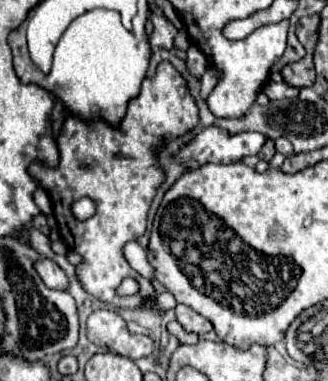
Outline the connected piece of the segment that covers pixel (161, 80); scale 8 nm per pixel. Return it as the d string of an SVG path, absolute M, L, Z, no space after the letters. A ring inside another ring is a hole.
M162 62L156 70L156 76L142 82L142 90L130 102L120 128L110 128L104 122L84 124L76 116L68 116L56 140L60 152L58 166L52 168L42 162L28 166L28 174L50 196L60 238L66 240L68 248L82 258L82 262L76 264L76 276L82 288L100 302L108 302L126 310L144 310L144 300L152 300L152 296L156 296L152 282L142 278L126 262L124 246L130 240L138 240L146 232L150 204L156 196L156 190L166 180L164 172L154 160L156 146L170 138L178 138L196 126L198 108L188 92L186 80L170 62ZM84 196L94 200L96 216L78 222L72 216L70 206ZM128 276L136 278L142 290L136 296L120 298L116 296L116 288Z

